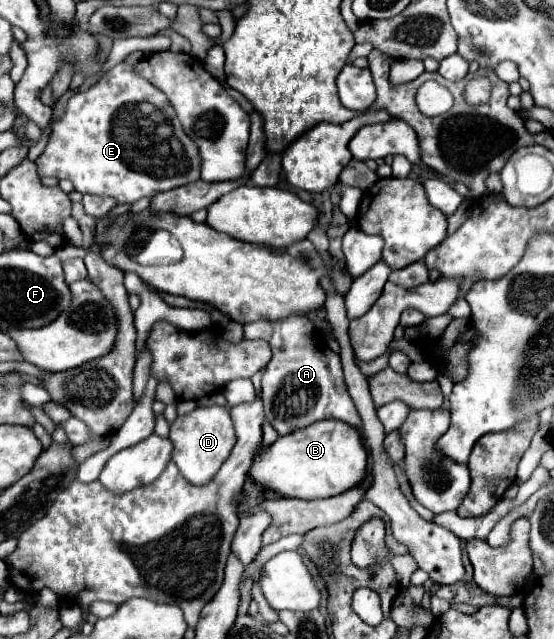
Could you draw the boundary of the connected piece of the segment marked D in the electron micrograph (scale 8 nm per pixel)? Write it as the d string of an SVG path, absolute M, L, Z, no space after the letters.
M197 405L191 413L177 417L171 423L169 439L173 441L173 461L177 463L181 475L193 485L205 485L219 471L223 461L229 457L235 445L235 427L231 419L231 409L225 405Z

